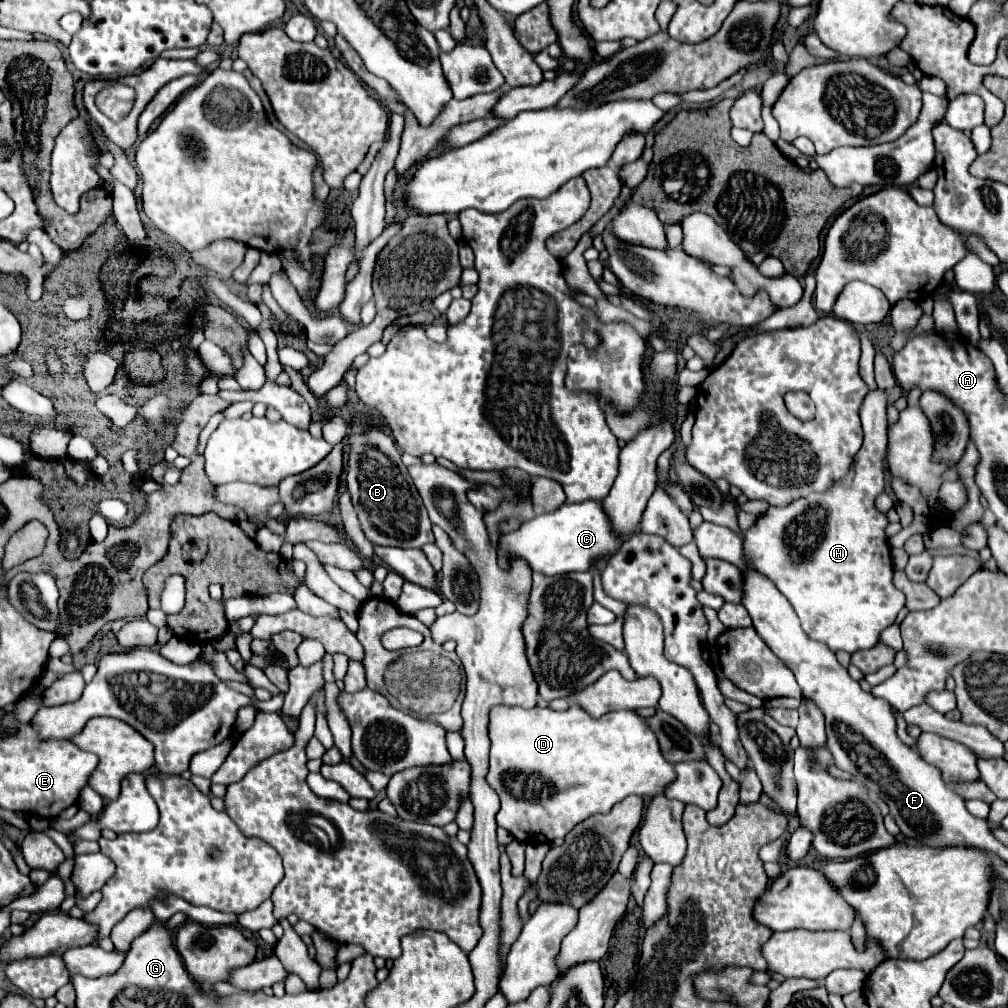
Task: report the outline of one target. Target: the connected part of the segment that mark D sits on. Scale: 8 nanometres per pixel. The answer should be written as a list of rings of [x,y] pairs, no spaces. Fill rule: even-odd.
[[[574,702],[564,712],[554,712],[552,708],[540,706],[530,710],[516,706],[496,706],[490,712],[490,741],[490,770],[486,780],[502,802],[496,820],[498,826],[506,828],[516,840],[524,844],[564,838],[578,822],[586,820],[588,816],[608,812],[616,802],[630,794],[642,798],[658,796],[676,778],[674,766],[662,756],[656,734],[646,726],[646,720],[632,710],[616,710],[600,718],[592,718],[582,706]],[[510,774],[536,774],[540,780],[548,782],[550,788],[536,792],[536,796],[512,796],[504,784],[504,778]]]

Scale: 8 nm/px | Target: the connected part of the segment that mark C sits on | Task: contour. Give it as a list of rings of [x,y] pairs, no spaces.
[[[588,500],[578,504],[562,504],[558,510],[550,514],[538,514],[530,522],[522,524],[516,532],[500,538],[500,566],[508,568],[508,558],[518,556],[524,558],[534,572],[544,572],[546,576],[568,574],[568,572],[586,572],[594,562],[616,554],[624,540],[640,534],[640,526],[632,530],[628,536],[620,536],[612,524],[608,514],[602,508],[602,500]]]

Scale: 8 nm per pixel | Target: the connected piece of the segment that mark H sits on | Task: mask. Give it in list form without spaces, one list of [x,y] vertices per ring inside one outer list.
[[[882,388],[870,390],[860,408],[864,444],[856,454],[850,472],[824,494],[810,494],[784,508],[768,508],[744,534],[744,550],[752,558],[752,566],[768,576],[788,598],[802,622],[804,632],[812,640],[828,644],[834,652],[844,650],[854,654],[858,650],[874,648],[878,644],[880,632],[888,628],[896,620],[896,614],[904,608],[904,594],[892,584],[894,564],[884,534],[888,520],[874,508],[876,496],[884,492],[884,456],[888,444],[886,410],[888,392]]]

